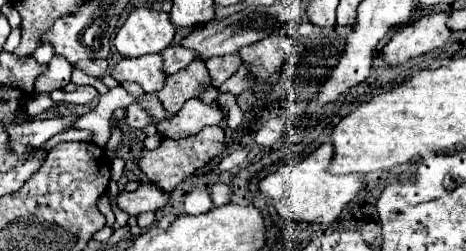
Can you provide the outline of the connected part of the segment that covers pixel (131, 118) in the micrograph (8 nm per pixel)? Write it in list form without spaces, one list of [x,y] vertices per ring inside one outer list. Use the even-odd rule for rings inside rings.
[[[132,104],[132,106],[128,106],[128,108],[126,108],[124,122],[126,122],[130,128],[140,130],[140,128],[146,128],[146,126],[152,122],[152,118],[142,110],[142,106],[140,106],[140,104]]]

